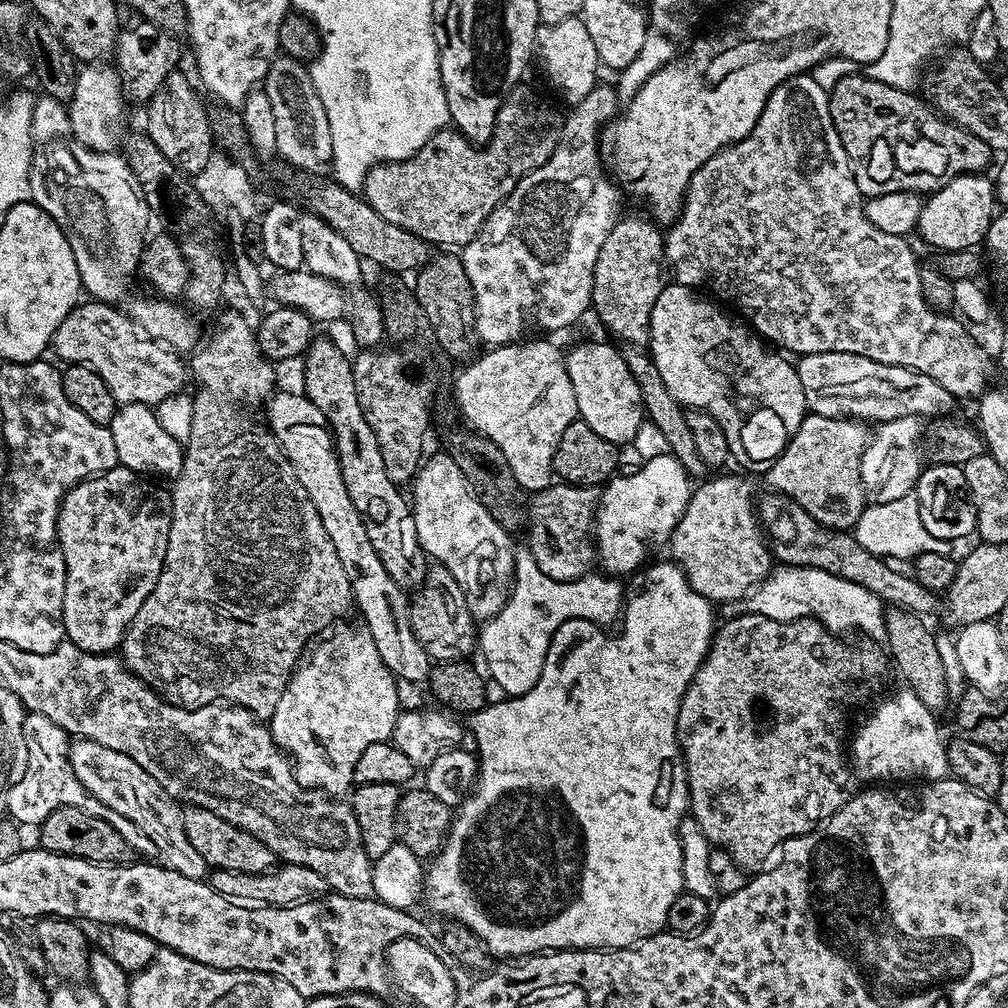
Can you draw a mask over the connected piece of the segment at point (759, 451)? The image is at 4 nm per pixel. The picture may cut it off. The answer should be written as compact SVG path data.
M669 282L661 287L650 314L647 347L652 361L666 382L666 390L680 405L710 414L722 426L733 461L767 473L808 412L795 363L765 343L747 323L731 320L719 303L700 300L700 296L684 284Z

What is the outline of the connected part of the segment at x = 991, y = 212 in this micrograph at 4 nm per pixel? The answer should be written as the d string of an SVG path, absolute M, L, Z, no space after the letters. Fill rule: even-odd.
M987 175L955 176L949 184L943 184L921 203L920 217L916 223L918 236L940 252L976 248L984 244L984 235L990 230L990 222L997 211L993 181Z

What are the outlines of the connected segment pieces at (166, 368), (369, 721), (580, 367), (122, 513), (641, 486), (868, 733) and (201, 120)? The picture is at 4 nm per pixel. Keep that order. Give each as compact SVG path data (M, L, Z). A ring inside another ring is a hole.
M89 299L88 304L85 302L77 303L76 307L70 310L70 314L66 314L66 318L62 318L62 322L58 326L58 330L52 335L50 345L51 351L56 351L55 359L57 361L64 360L68 364L87 364L89 368L93 368L98 374L98 378L102 378L102 382L106 382L106 386L110 388L110 394L114 394L117 405L130 403L140 403L154 406L158 402L162 402L162 398L170 398L175 392L181 391L184 385L184 372L186 376L186 364L182 361L181 353L175 348L169 348L160 340L150 340L143 334L132 332L120 332L126 325L123 315L116 313L117 309L111 304L105 304L99 300Z
M337 623L331 629L332 636L325 635L321 644L311 645L306 659L297 664L286 690L282 690L282 698L278 698L270 721L272 740L290 757L296 781L305 790L321 791L332 798L341 797L338 795L345 791L346 794L353 787L354 766L358 766L358 758L362 758L366 746L391 741L396 719L402 711L400 692L396 689L398 681L386 662L382 662L374 638L370 638L367 628L344 623Z
M580 344L566 356L568 373L570 374L570 386L574 386L574 398L576 399L576 410L579 419L594 430L606 442L617 446L631 445L641 423L646 420L644 414L644 403L638 382L634 380L634 374L630 372L630 366L626 366L624 353L618 347L611 348L608 344Z
M117 466L73 486L60 504L60 513L56 515L56 541L66 562L66 594L62 602L64 635L67 643L87 652L112 654L119 649L134 614L138 614L164 569L172 505L165 489L163 492L151 483L151 479L139 472Z
M671 454L643 461L638 474L630 477L613 475L603 485L596 505L594 539L599 567L616 578L624 578L627 572L635 573L649 559L651 548L667 545L693 491L688 471Z
M907 688L882 701L874 712L863 722L859 728L854 742L850 744L850 762L855 775L867 783L879 782L927 782L929 780L943 780L949 775L949 760L947 745L942 738L937 717Z
M183 70L174 71L168 75L166 82L162 82L162 86L146 104L148 108L147 137L152 139L158 146L158 150L184 174L195 174L202 170L214 151L210 114L204 110L200 102L201 93L197 85L193 84L188 81L188 76Z

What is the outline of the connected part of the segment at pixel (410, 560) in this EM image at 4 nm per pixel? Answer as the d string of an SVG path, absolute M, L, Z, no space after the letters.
M313 339L308 351L302 357L304 363L303 395L307 396L326 418L328 428L332 431L332 441L336 443L336 457L342 470L342 482L346 482L346 494L350 494L350 502L354 502L354 510L362 518L362 526L366 526L366 535L370 537L370 546L374 546L374 554L378 554L382 566L386 566L386 574L398 582L398 586L405 590L415 590L424 583L424 578L430 567L430 560L422 551L418 542L418 530L412 520L410 500L404 496L401 489L394 482L390 482L390 474L386 474L386 462L382 462L382 450L378 446L378 438L370 430L366 418L362 414L362 406L358 402L358 390L354 386L352 360L332 340Z

